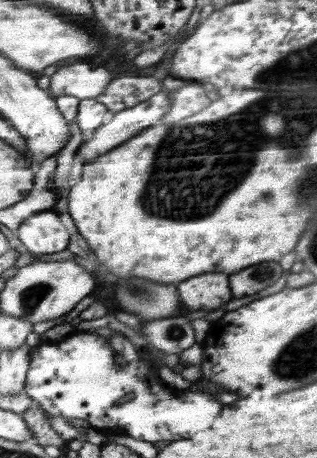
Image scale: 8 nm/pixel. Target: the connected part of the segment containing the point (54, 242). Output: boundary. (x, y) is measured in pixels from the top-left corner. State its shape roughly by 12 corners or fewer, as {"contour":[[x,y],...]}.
{"contour":[[49,210],[28,217],[16,236],[34,255],[65,251],[69,231]]}

